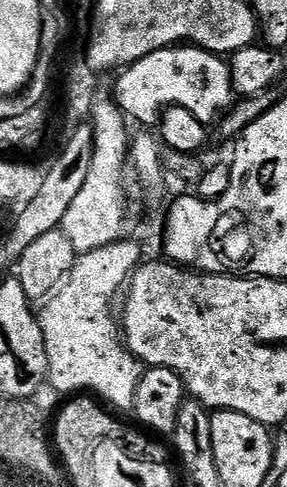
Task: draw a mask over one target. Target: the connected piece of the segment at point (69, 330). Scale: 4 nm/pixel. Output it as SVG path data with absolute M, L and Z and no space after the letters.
M136 240L120 241L81 253L74 268L64 279L64 285L43 303L44 311L41 309L38 314L48 353L47 385L53 386L60 394L68 394L64 396L72 396L77 392L91 392L103 399L109 407L117 406L120 410L128 411L135 407L138 384L144 375L145 367L136 361L136 357L124 345L121 323L117 315L116 318L112 315L112 301L119 290L121 293L127 287L133 270L141 265L140 246L134 241Z

